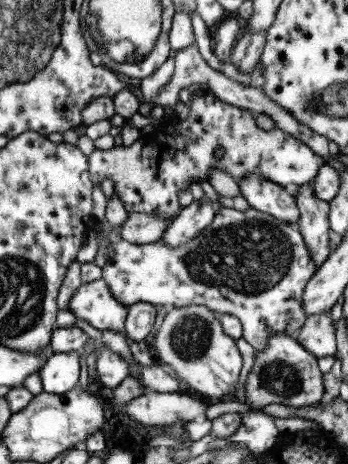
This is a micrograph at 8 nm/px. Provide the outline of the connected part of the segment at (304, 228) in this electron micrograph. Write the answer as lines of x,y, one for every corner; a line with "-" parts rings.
311,183
294,187
294,200
299,210
299,217
295,224
316,270
331,251
328,244
331,231
327,219
329,202
318,200
318,197
314,196

